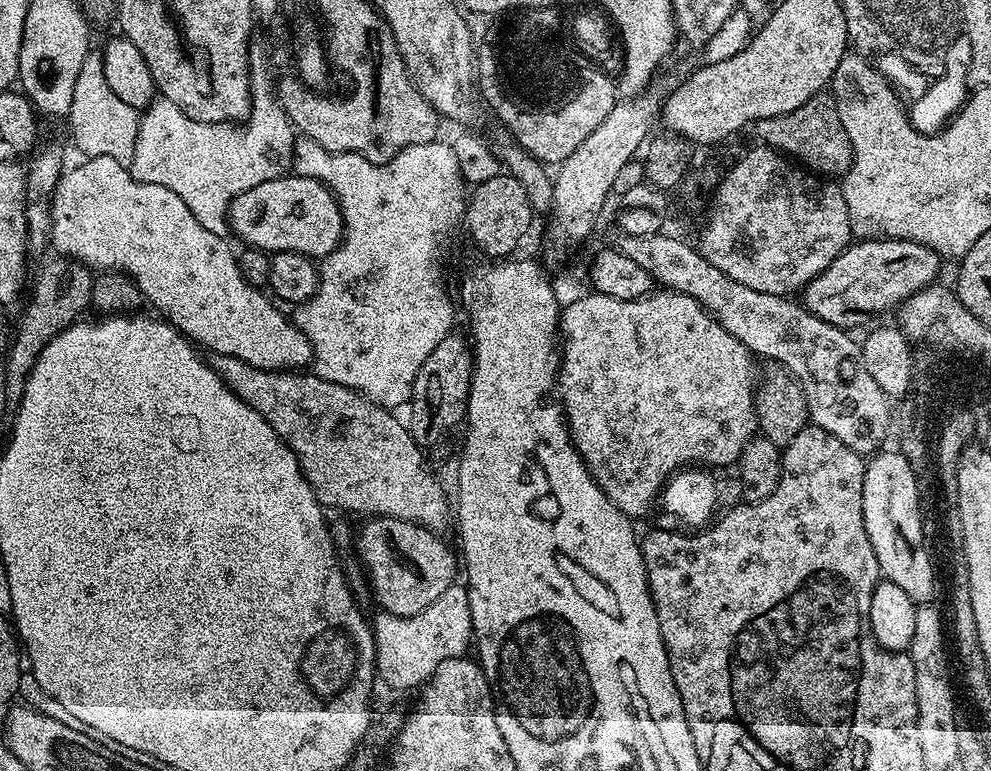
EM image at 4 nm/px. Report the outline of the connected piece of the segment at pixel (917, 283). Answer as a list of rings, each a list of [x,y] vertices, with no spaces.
[[[868,238],[850,244],[818,277],[802,290],[802,303],[823,321],[845,330],[864,318],[899,307],[937,276],[942,258],[925,244],[895,238]]]

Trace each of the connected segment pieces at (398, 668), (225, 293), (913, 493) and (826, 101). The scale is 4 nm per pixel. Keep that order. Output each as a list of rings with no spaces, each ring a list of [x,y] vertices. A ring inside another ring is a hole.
[[[454,582],[445,593],[416,615],[393,616],[385,611],[378,614],[372,620],[377,675],[394,690],[421,687],[442,662],[464,656],[474,638],[468,590],[458,582]]]
[[[111,156],[90,157],[81,159],[80,161],[82,162],[77,168],[69,167],[61,175],[58,186],[52,191],[52,199],[50,201],[50,207],[52,209],[50,244],[53,249],[55,247],[57,248],[55,251],[59,255],[66,256],[70,260],[76,260],[79,264],[87,264],[93,270],[123,272],[124,275],[129,276],[138,286],[141,297],[147,303],[149,300],[157,308],[155,311],[161,317],[166,318],[168,323],[180,329],[193,344],[199,346],[201,349],[209,348],[209,353],[217,356],[242,358],[242,362],[250,362],[250,366],[258,366],[262,370],[270,370],[271,372],[304,370],[309,367],[312,358],[312,347],[306,338],[306,334],[302,334],[302,330],[297,328],[289,317],[287,320],[275,308],[277,305],[261,289],[250,286],[250,282],[246,282],[242,278],[242,274],[238,270],[238,262],[236,261],[237,253],[235,251],[232,252],[231,246],[227,244],[229,241],[218,234],[210,234],[210,230],[206,230],[202,226],[202,222],[198,222],[198,218],[194,218],[194,214],[190,214],[190,206],[186,206],[186,202],[182,202],[182,198],[178,198],[178,194],[174,194],[174,190],[166,190],[166,186],[154,186],[153,184],[143,184],[142,182],[133,180],[131,171],[127,167],[120,165]]]
[[[898,450],[884,451],[877,451],[864,466],[862,518],[866,522],[866,538],[874,546],[881,577],[894,582],[917,606],[931,604],[937,599],[938,573],[924,544],[924,520],[920,516],[914,470],[910,470],[910,462]]]
[[[825,90],[814,94],[798,110],[756,121],[754,131],[761,145],[776,149],[797,165],[824,178],[840,178],[852,165],[852,143],[840,121],[836,97]],[[793,156],[793,157],[792,157]]]

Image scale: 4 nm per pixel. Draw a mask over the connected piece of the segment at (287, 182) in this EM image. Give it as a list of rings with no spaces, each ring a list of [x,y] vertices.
[[[289,174],[279,176],[254,190],[234,198],[228,211],[228,226],[250,248],[273,252],[300,252],[304,256],[323,258],[340,245],[345,233],[344,213],[336,195],[321,181]]]

